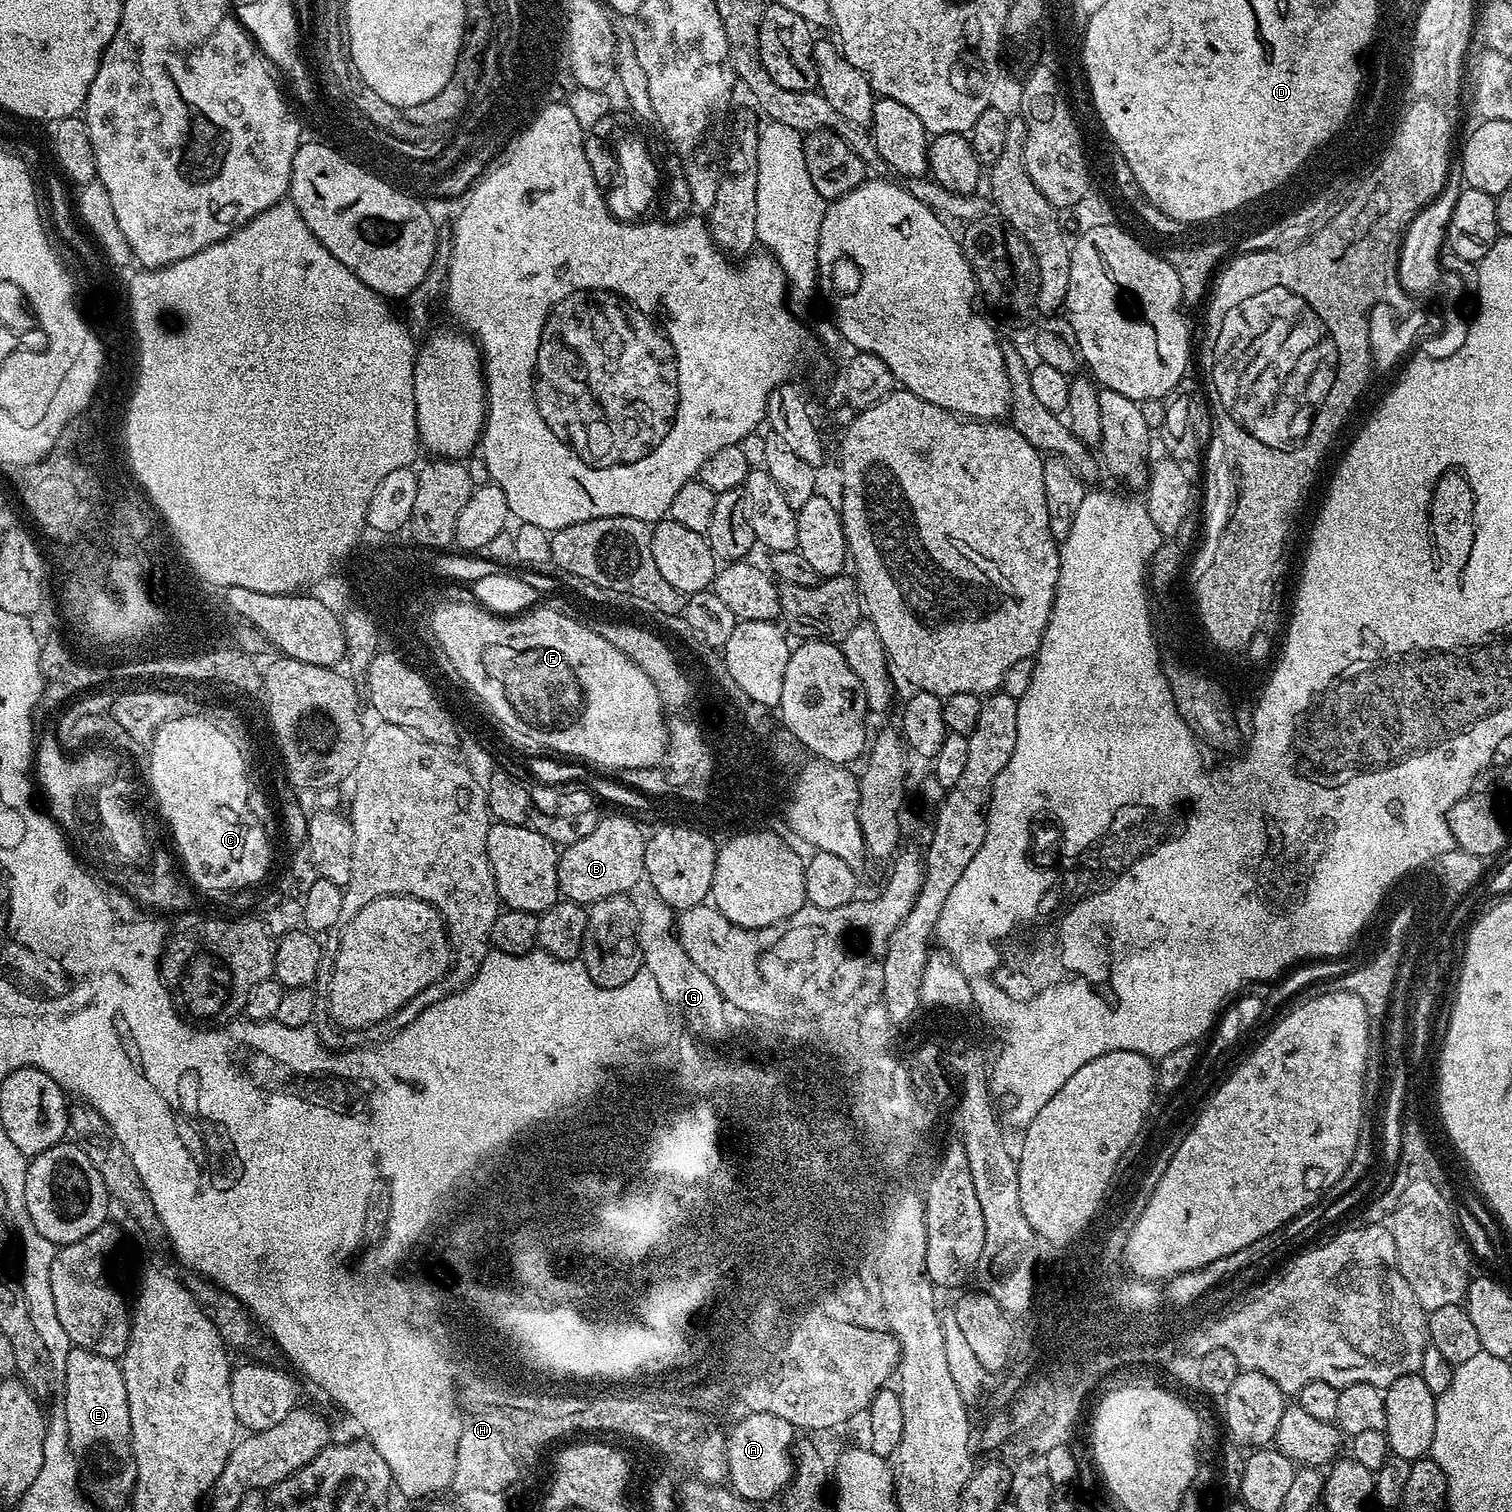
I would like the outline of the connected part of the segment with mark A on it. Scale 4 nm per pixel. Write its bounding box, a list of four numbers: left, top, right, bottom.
[726,1414,794,1502]

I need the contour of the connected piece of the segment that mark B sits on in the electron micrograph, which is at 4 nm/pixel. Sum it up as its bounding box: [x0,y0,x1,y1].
[558,814,646,900]

